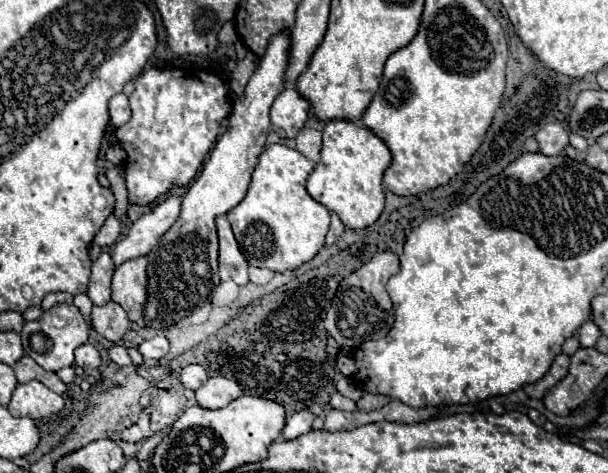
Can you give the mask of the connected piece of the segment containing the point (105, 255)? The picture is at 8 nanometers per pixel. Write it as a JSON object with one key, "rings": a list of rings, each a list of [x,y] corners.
{"rings":[[[107,250],[101,252],[101,256],[91,266],[91,282],[89,282],[89,298],[93,304],[107,304],[111,300],[111,276],[113,276],[115,264],[111,260],[111,254]]]}

